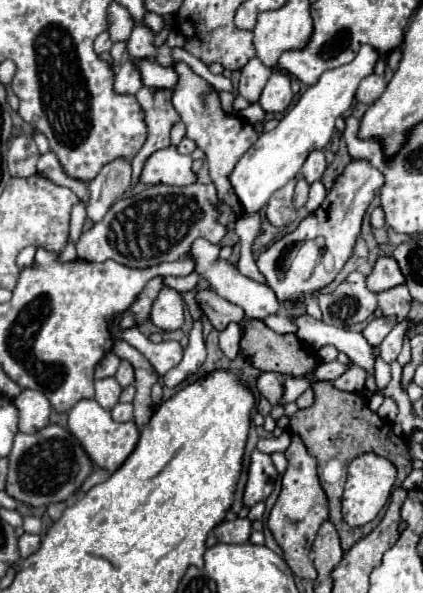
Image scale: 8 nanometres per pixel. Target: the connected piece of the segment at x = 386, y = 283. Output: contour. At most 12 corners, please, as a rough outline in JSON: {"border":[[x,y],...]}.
{"border":[[390,256],[376,260],[366,278],[372,292],[404,284],[398,262]]}

